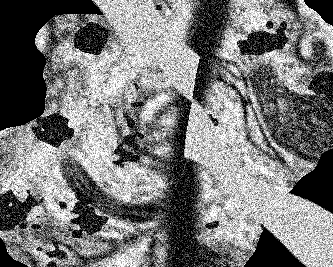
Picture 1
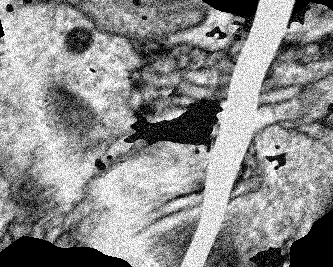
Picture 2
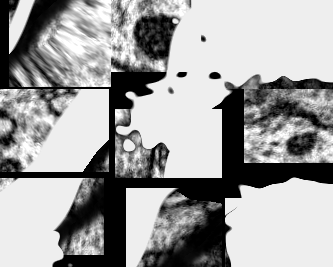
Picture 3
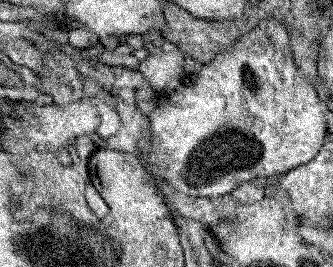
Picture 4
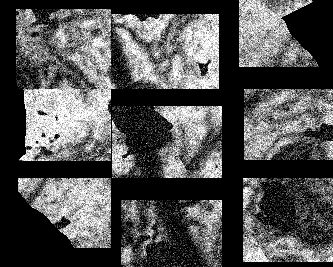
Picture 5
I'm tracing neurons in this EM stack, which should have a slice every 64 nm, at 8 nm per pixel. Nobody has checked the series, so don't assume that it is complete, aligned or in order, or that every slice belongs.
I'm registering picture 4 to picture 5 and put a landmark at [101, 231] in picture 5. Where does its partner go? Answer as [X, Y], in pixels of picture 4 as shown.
[73, 7]

